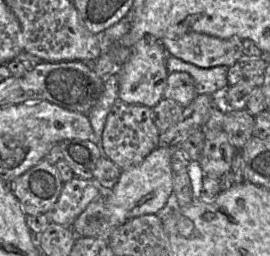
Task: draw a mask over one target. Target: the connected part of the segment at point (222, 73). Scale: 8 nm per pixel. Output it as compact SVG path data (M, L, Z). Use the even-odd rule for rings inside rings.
M168 56L166 67L169 73L186 72L190 74L194 80L197 95L209 94L217 97L229 87L227 66L200 68L174 56Z

